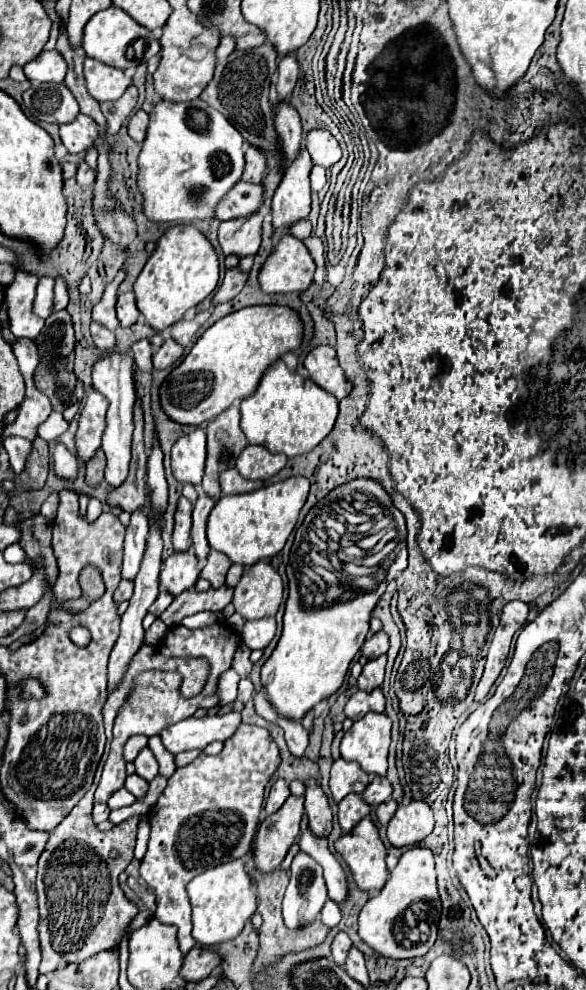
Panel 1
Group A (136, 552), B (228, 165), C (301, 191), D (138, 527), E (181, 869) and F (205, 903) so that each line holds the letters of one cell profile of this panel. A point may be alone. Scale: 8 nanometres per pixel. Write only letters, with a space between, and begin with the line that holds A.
A D
B
C
E
F

